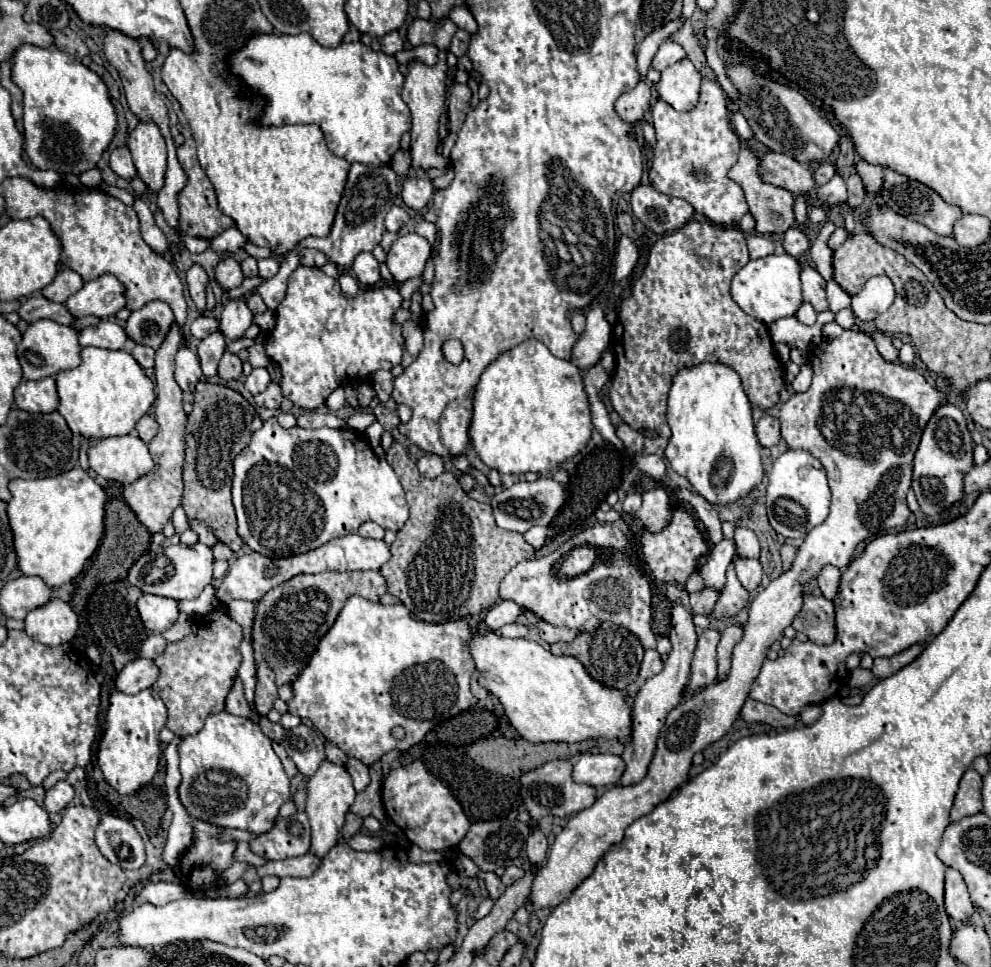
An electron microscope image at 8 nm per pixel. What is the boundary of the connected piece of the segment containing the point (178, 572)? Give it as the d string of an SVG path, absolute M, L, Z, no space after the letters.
M180 542L162 550L144 552L128 570L128 582L132 586L138 586L146 594L166 596L174 600L190 600L196 598L204 590L204 586L212 582L212 562L214 558L210 546L204 546L200 542L196 546L186 546Z

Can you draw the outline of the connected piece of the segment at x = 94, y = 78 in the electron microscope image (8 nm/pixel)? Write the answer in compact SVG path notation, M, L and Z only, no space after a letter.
M24 44L14 54L12 80L24 92L24 150L38 170L56 170L60 176L80 176L98 166L104 150L116 136L116 108L110 100L104 80L76 60L72 54L58 48L38 48Z

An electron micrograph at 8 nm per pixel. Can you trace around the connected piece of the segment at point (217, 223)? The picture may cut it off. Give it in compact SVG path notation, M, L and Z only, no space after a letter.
M188 138L180 148L178 148L178 162L182 166L182 170L186 172L188 176L188 182L186 186L180 190L178 194L178 210L180 210L180 228L190 234L190 236L198 236L198 238L214 238L218 236L220 232L224 232L226 228L232 228L236 226L234 220L230 216L224 216L218 208L218 202L216 202L216 194L214 194L214 186L210 182L210 178L204 174L204 170L200 168L198 164L198 158L196 158L196 142L192 138Z

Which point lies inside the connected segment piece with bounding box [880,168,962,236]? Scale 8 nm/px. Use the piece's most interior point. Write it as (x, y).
(905, 196)

